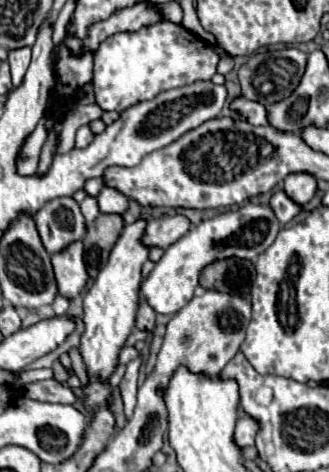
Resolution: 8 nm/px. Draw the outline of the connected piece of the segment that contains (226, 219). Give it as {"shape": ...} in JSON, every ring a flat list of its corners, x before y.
{"shape":[[247,203,235,211,217,213,215,217,191,227,187,235,183,235,179,241,175,241,165,249,163,257,155,263,155,269,141,281,139,289,141,297,157,313,167,313,167,315,177,313,193,297,193,291,199,283,199,273,205,265,213,263,215,257,217,259,239,257,255,261,259,253,263,253,267,247,273,245,279,229,281,223,269,205]]}

